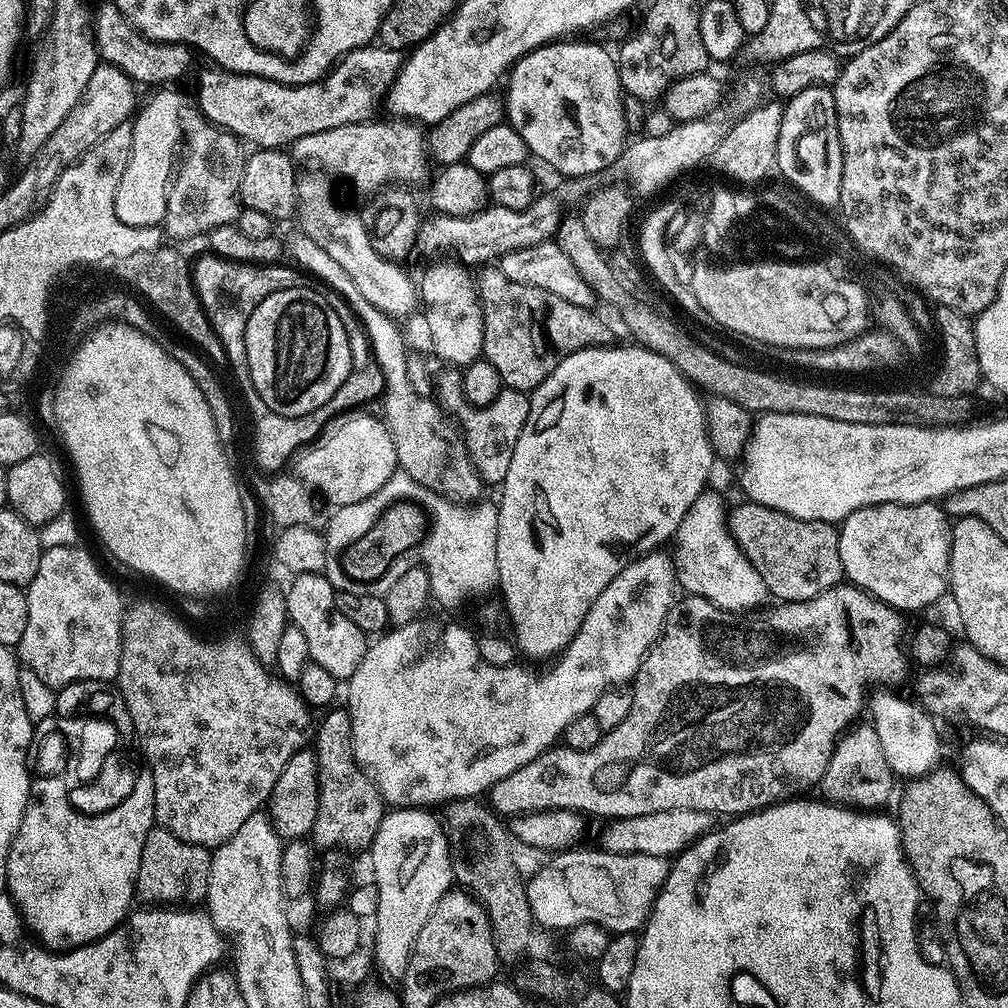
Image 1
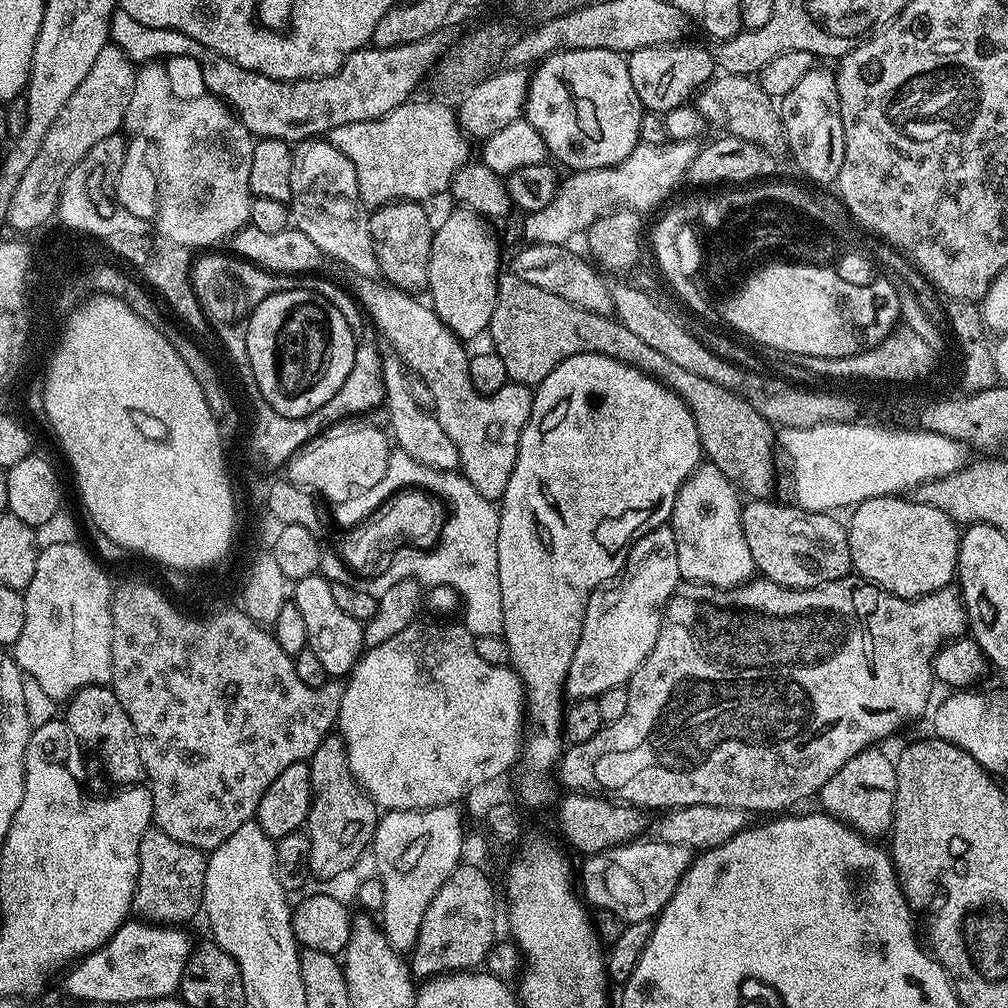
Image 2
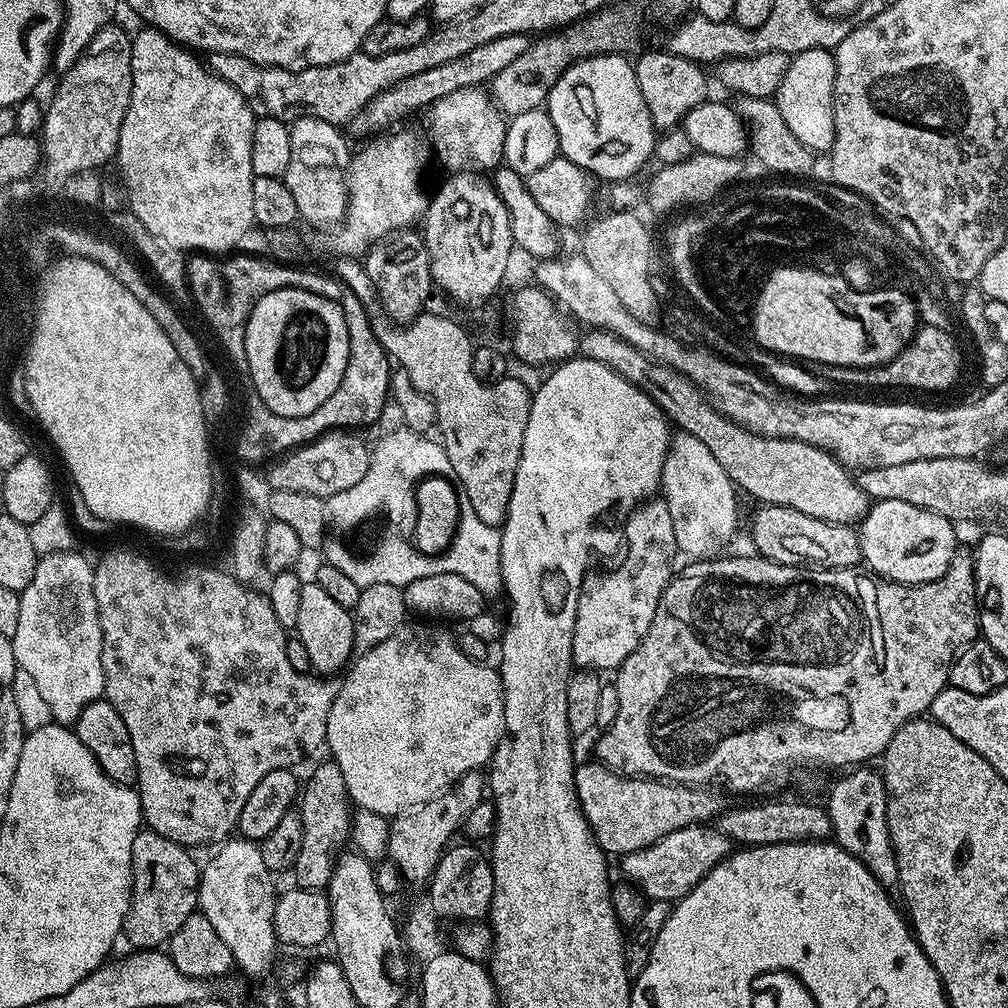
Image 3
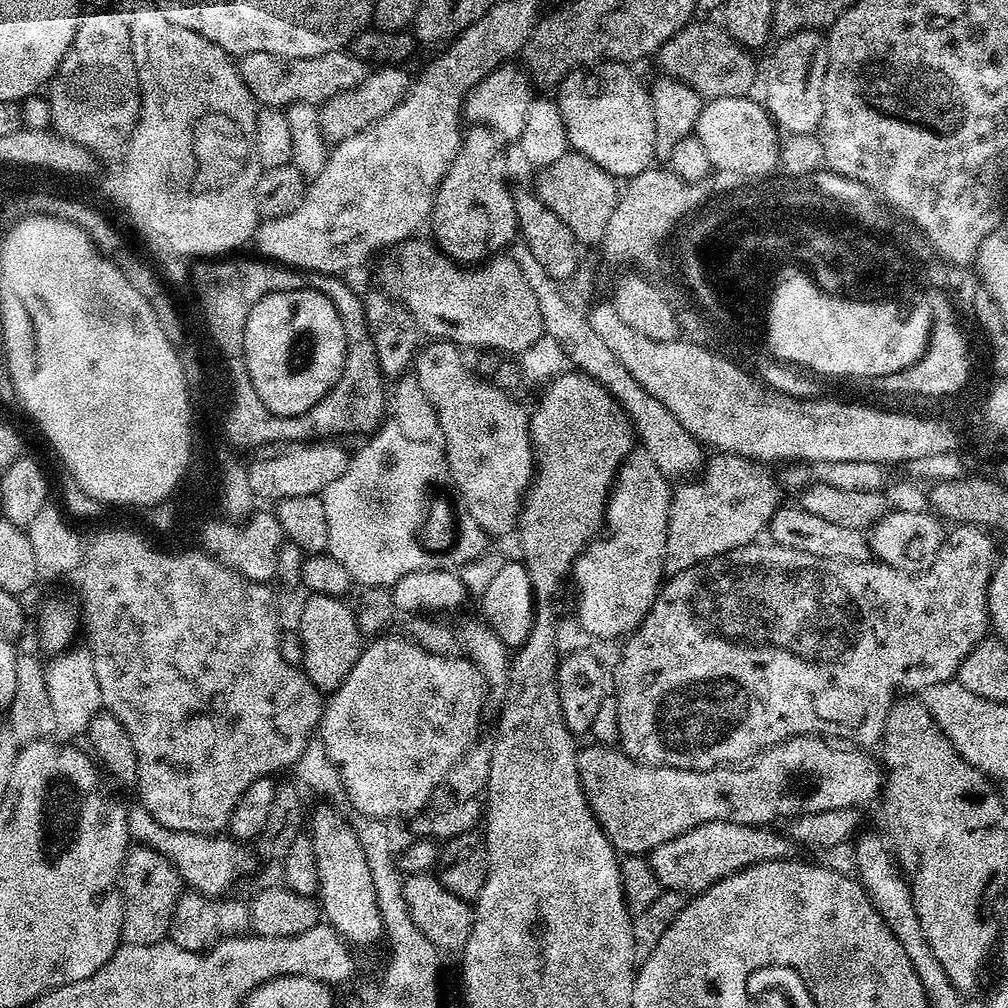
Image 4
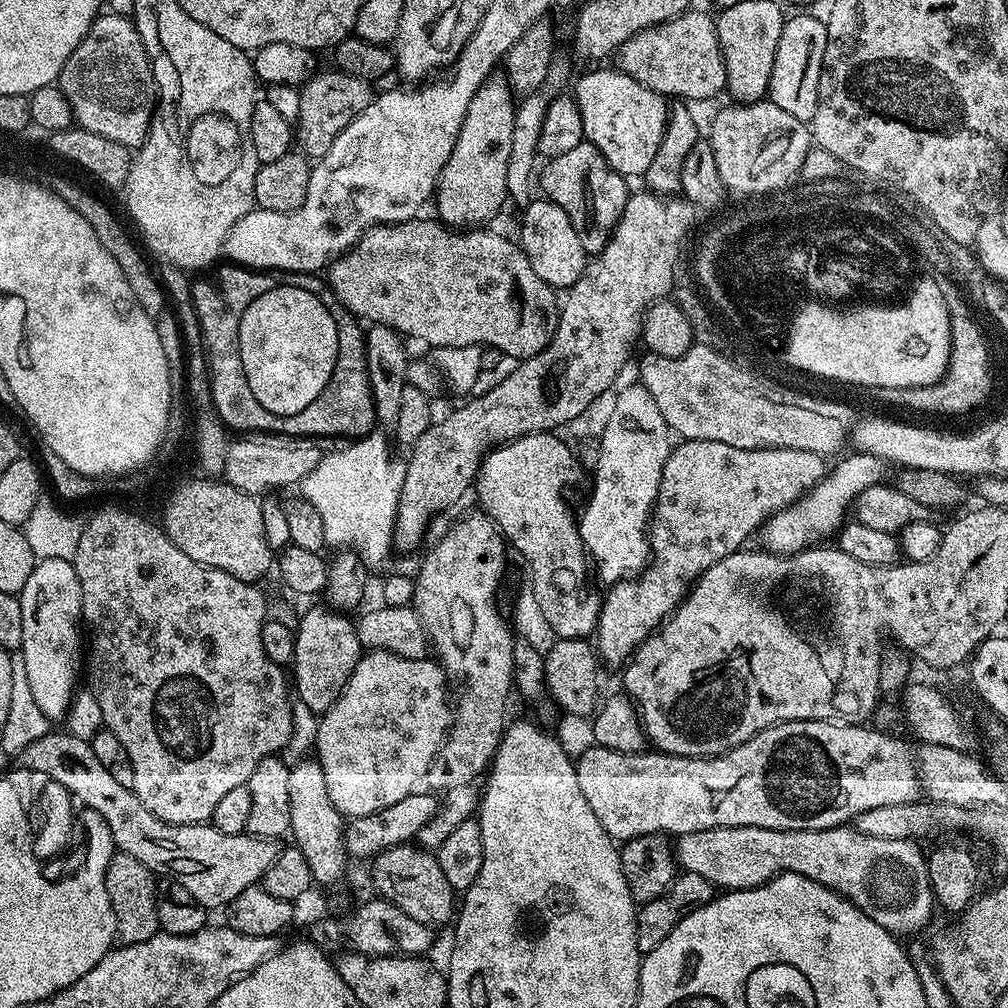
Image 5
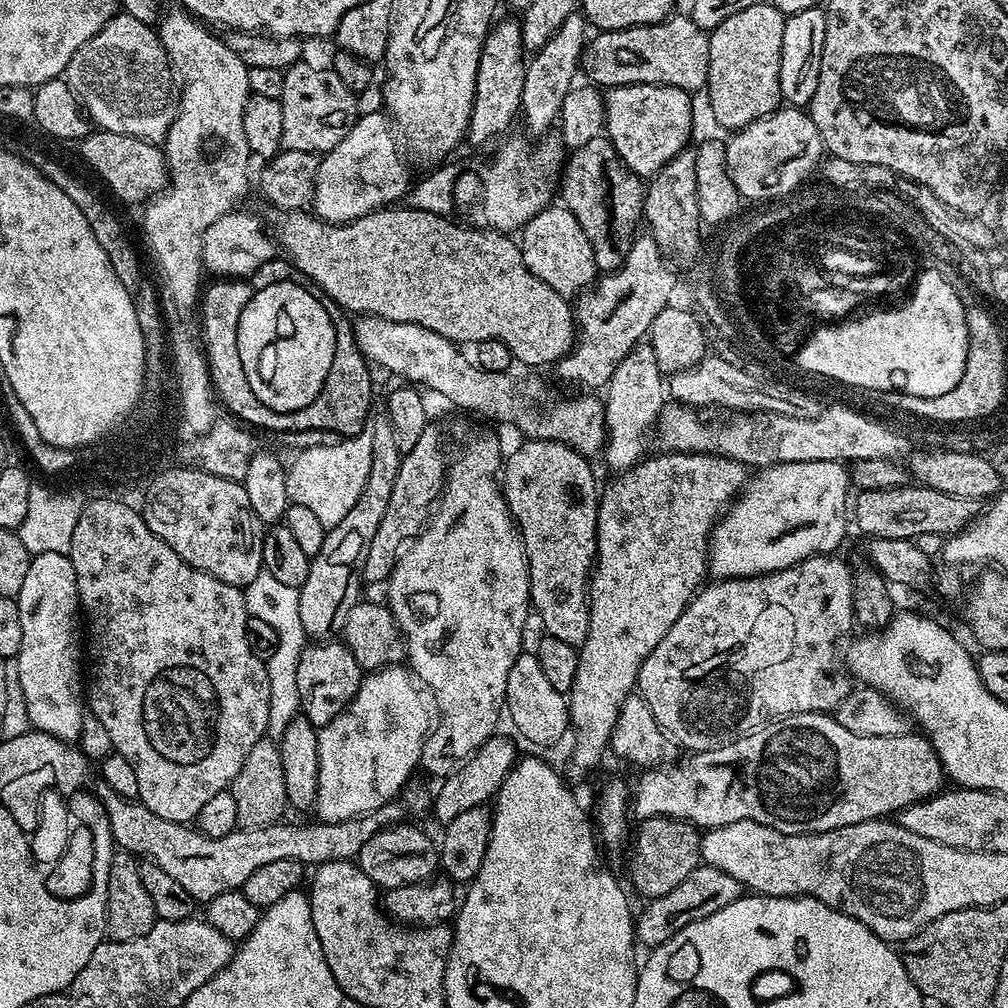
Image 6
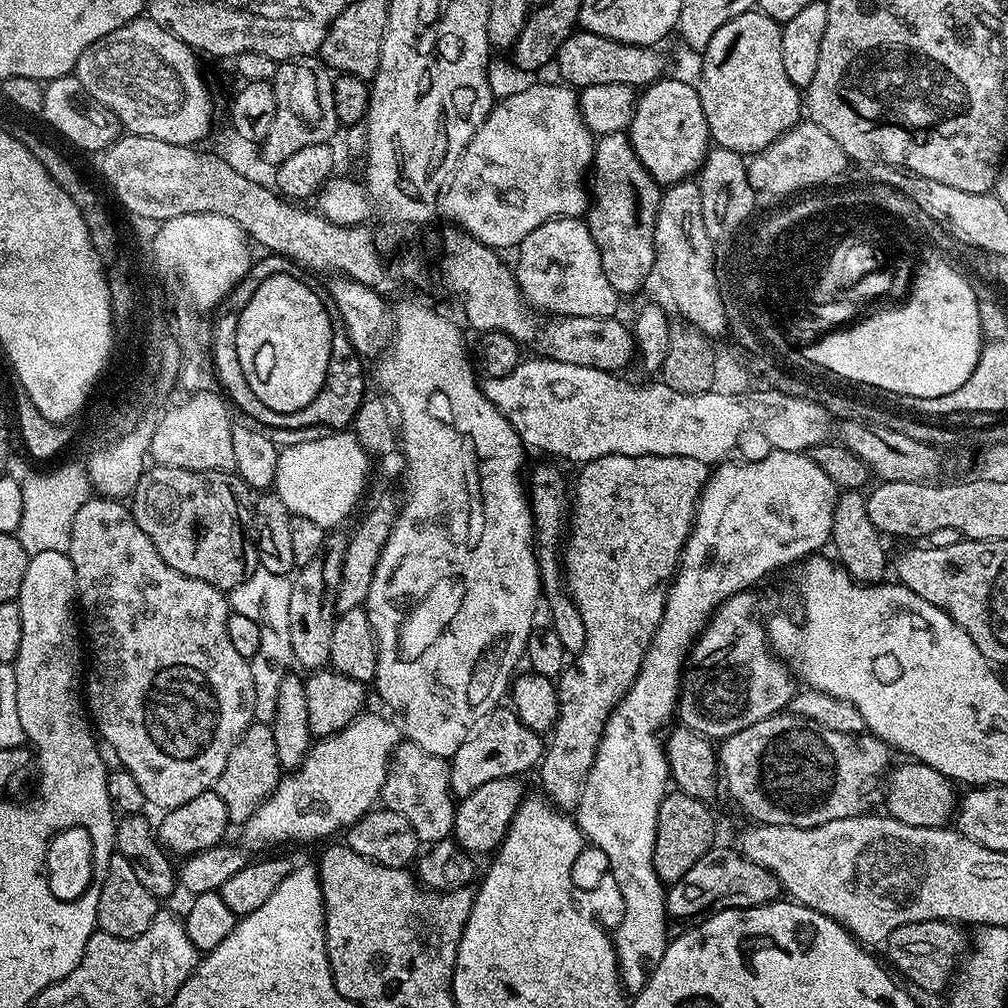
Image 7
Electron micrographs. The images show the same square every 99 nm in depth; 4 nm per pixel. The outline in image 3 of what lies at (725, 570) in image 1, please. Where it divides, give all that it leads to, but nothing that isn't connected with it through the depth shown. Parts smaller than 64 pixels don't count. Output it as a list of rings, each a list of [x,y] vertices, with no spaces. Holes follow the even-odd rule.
[[[677,431],[669,439],[659,491],[674,522],[676,547],[688,555],[689,561],[711,560],[727,549],[724,547],[731,542],[740,520],[741,497],[726,470],[722,470],[714,454],[694,434]]]

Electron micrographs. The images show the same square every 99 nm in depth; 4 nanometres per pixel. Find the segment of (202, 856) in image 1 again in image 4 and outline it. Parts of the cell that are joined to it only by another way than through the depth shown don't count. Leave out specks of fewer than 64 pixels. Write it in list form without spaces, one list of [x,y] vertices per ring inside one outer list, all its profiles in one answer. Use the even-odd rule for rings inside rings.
[[[144,844],[129,847],[120,863],[118,891],[122,906],[120,939],[123,943],[150,946],[167,937],[170,918],[182,891],[181,878],[172,863]]]

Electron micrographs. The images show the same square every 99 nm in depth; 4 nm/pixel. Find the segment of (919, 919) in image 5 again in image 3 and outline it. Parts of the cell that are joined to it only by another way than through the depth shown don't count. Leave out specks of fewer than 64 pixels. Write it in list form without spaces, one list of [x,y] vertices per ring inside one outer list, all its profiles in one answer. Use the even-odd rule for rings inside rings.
[[[693,826],[674,830],[674,834],[666,834],[658,842],[642,850],[627,853],[623,857],[623,879],[639,889],[649,901],[675,902],[682,899],[718,862],[726,859],[733,848],[732,841],[724,837],[714,826]]]

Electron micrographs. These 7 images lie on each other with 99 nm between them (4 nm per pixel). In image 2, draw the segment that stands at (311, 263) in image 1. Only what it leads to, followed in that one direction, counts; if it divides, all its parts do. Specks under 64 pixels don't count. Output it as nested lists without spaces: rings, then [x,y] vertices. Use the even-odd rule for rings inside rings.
[[[395,354],[384,356],[382,374],[384,375],[384,404],[386,409],[388,408],[388,420],[392,423],[390,436],[395,447],[401,452],[410,454],[410,458],[431,468],[437,468],[440,472],[459,469],[458,446],[454,446],[454,442],[450,442],[450,434],[446,434],[446,430],[442,430],[435,415],[429,409],[418,406],[418,402],[414,402],[408,389],[406,369],[400,363],[399,356]]]

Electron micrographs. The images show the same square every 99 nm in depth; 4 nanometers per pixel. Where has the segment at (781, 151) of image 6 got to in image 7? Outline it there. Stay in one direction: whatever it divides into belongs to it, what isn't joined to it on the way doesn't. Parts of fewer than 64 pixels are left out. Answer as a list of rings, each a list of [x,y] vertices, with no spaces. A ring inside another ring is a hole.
[[[811,122],[794,125],[786,134],[782,134],[770,147],[763,148],[747,161],[748,180],[753,187],[772,196],[784,196],[787,192],[796,192],[799,188],[812,190],[815,184],[828,184],[835,176],[840,176],[850,167],[847,154],[822,130],[822,126]]]

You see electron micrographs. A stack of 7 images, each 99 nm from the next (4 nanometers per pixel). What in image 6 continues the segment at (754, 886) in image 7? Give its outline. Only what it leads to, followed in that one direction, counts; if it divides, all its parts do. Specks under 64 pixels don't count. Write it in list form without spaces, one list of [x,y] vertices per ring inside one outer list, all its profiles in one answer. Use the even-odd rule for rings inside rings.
[[[701,863],[700,867],[690,870],[684,881],[678,882],[678,886],[670,890],[670,894],[662,894],[662,898],[647,901],[641,912],[639,909],[634,920],[635,939],[641,945],[644,943],[645,949],[657,948],[659,944],[674,938],[678,930],[690,926],[690,922],[698,922],[702,918],[710,918],[710,914],[718,914],[722,906],[730,906],[730,902],[739,900],[741,895],[742,885],[738,878],[732,878],[730,874],[726,874],[726,870]]]

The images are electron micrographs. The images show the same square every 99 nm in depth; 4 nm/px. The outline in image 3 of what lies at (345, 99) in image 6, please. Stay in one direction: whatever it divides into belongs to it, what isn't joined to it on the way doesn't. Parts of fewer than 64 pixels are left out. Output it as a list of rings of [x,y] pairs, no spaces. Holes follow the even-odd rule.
[[[525,34],[494,38],[494,42],[486,42],[470,50],[470,54],[462,54],[462,58],[454,58],[454,62],[442,62],[442,66],[433,66],[430,70],[424,70],[422,74],[416,74],[414,78],[406,78],[395,84],[393,88],[387,88],[382,94],[375,96],[353,120],[348,121],[347,131],[353,137],[356,135],[372,138],[383,133],[380,132],[383,128],[388,128],[391,124],[414,115],[415,112],[423,113],[431,108],[434,102],[438,102],[438,98],[446,98],[446,94],[454,94],[454,90],[487,85],[498,74],[498,70],[510,66],[510,62],[514,62],[514,58],[518,58],[520,54],[526,54],[529,43],[529,37]]]

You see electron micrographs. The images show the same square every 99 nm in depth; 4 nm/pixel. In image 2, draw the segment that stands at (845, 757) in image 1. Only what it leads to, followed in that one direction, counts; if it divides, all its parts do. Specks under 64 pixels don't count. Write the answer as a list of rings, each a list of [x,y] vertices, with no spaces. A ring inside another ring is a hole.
[[[873,746],[860,751],[842,769],[836,771],[818,793],[821,809],[827,815],[847,824],[865,838],[887,837],[892,830],[893,802],[897,788],[896,766],[895,761],[880,750]]]

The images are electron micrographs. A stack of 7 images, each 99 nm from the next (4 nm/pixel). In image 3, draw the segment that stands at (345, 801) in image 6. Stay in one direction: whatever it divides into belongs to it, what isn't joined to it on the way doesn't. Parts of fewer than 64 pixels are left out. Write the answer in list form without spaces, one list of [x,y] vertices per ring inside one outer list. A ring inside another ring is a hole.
[[[405,622],[400,629],[395,630],[394,634],[390,635],[390,638],[386,639],[386,642],[381,642],[378,646],[374,647],[368,654],[364,654],[362,657],[358,657],[354,660],[354,663],[347,669],[346,675],[348,678],[344,678],[340,685],[340,693],[338,698],[334,698],[334,706],[330,706],[330,718],[326,722],[326,748],[330,753],[330,759],[342,770],[342,778],[346,778],[346,790],[348,791],[348,799],[352,801],[353,805],[357,809],[364,809],[366,811],[372,811],[374,814],[382,814],[389,818],[395,818],[403,813],[405,810],[411,810],[414,808],[422,807],[426,802],[430,802],[434,798],[438,798],[442,793],[449,791],[455,784],[465,776],[468,772],[480,772],[484,767],[491,765],[492,755],[494,750],[498,746],[498,742],[504,736],[504,687],[500,681],[500,673],[495,667],[491,668],[491,663],[480,663],[478,661],[471,660],[466,654],[459,649],[459,642],[455,635],[450,634],[444,628],[435,628],[437,626],[432,622],[418,622],[422,624],[412,624],[412,622]]]

